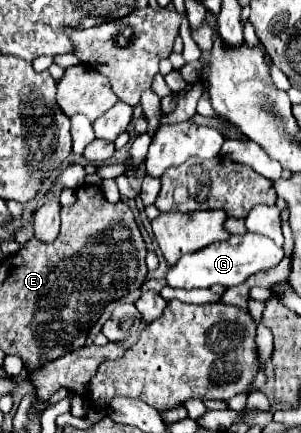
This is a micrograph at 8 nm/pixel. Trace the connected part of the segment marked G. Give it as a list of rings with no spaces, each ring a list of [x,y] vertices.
[[[245,233],[245,235],[231,235],[227,241],[211,243],[201,251],[189,253],[181,257],[177,265],[173,265],[167,273],[167,285],[169,287],[211,287],[211,285],[223,285],[223,287],[237,287],[247,277],[261,269],[269,269],[277,265],[283,259],[283,249],[277,247],[269,237],[257,235],[257,233]]]

